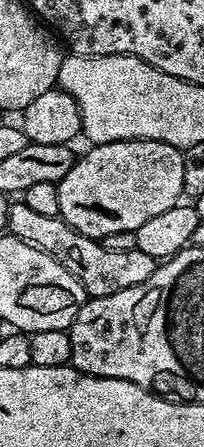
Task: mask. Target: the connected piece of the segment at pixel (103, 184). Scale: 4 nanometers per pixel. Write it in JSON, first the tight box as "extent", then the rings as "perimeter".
{"extent":[58,140,184,240],"perimeter":[[[115,140],[89,147],[84,157],[58,181],[59,217],[92,240],[134,232],[142,222],[181,203],[184,190],[184,152],[157,140]]]}

